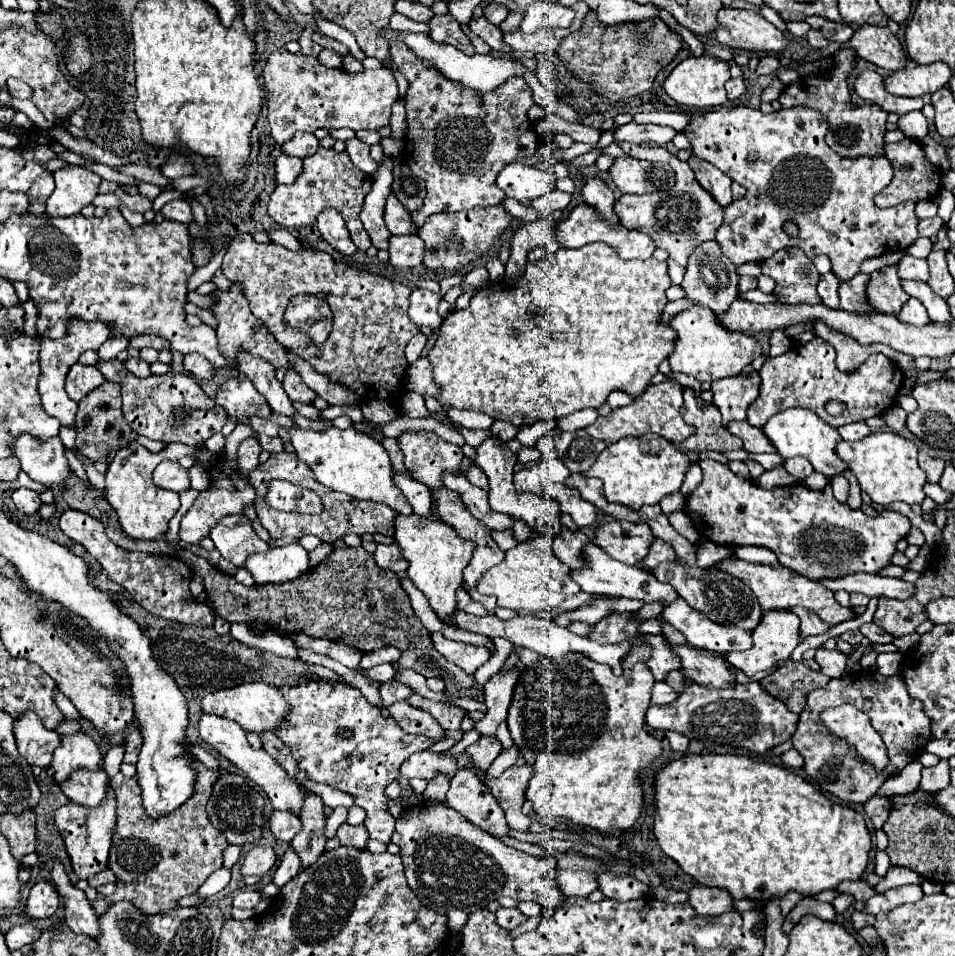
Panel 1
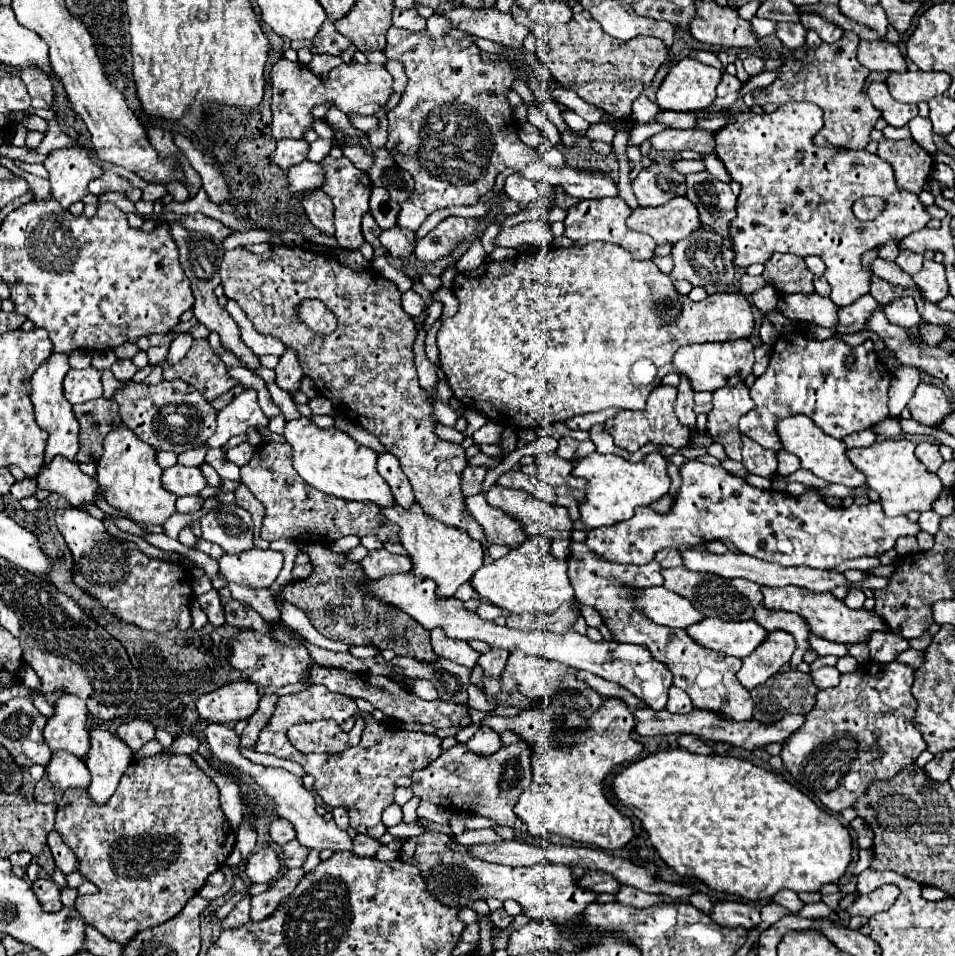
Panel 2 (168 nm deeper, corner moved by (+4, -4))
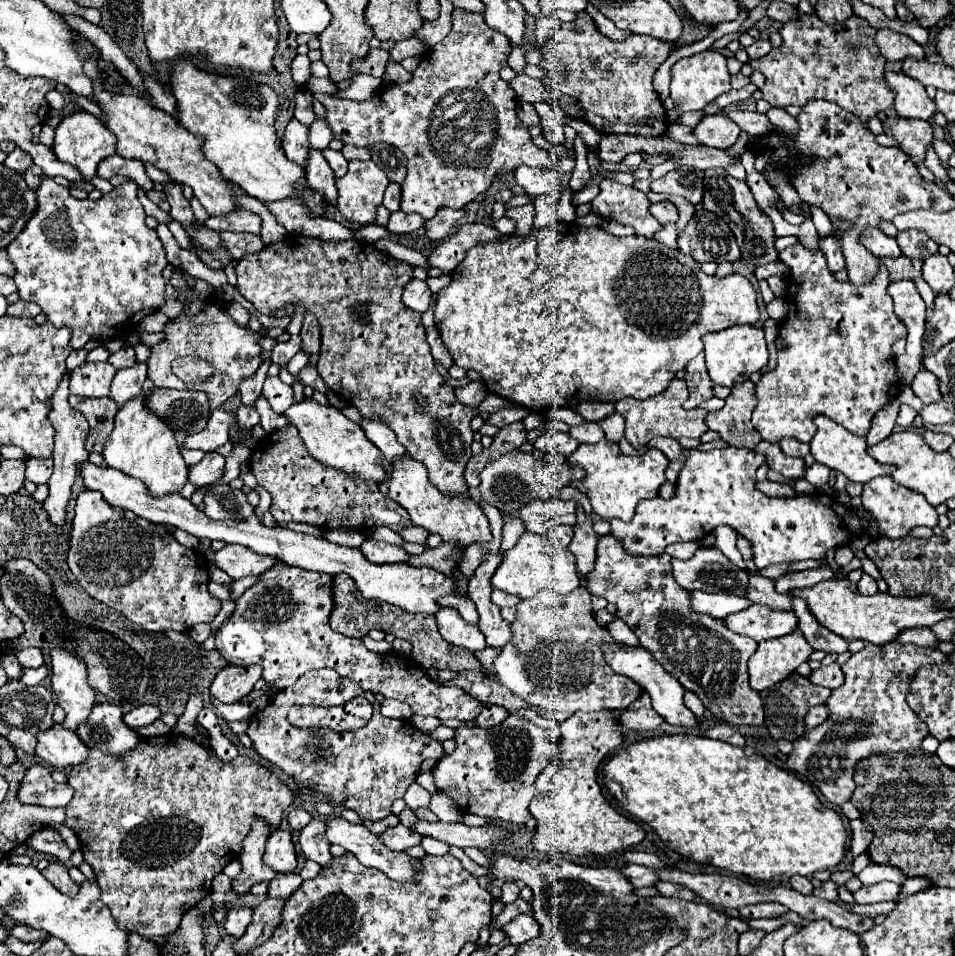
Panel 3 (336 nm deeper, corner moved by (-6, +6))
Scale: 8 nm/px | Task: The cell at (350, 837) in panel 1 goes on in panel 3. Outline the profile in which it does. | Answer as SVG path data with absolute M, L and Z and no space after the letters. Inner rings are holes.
M397 824L395 828L387 828L383 834L379 834L379 840L389 850L405 850L409 846L421 844L421 836L415 832L409 832L403 824Z

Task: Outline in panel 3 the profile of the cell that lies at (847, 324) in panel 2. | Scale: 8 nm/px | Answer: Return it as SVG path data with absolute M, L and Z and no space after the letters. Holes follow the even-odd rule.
M795 244L795 246L791 246L791 248L785 248L785 250L779 254L779 260L791 268L791 278L789 278L789 286L787 286L787 294L785 294L785 300L787 300L787 304L789 304L789 314L787 314L787 318L781 322L781 326L779 326L779 338L775 340L777 352L779 352L777 366L775 366L775 370L763 374L763 378L757 382L757 400L759 400L759 402L757 402L755 410L753 410L751 422L753 422L755 430L761 434L761 438L767 440L767 442L779 442L781 438L795 438L795 440L799 440L799 442L809 442L811 436L813 436L813 430L815 430L815 426L813 426L813 416L815 416L815 414L823 414L823 416L835 420L837 424L843 424L849 432L857 432L859 436L865 436L867 430L869 430L869 426L871 426L871 418L875 416L875 412L881 410L889 400L893 400L893 398L899 394L899 388L901 388L899 378L897 378L897 370L895 370L895 356L893 356L893 352L891 352L891 344L893 344L897 338L905 336L905 328L903 328L903 322L901 322L901 320L895 316L895 312L893 312L893 300L891 300L891 296L889 296L889 292L887 292L887 286L889 286L887 270L885 270L883 264L881 264L879 276L877 276L871 284L865 284L863 288L851 288L851 284L847 284L847 282L837 282L837 280L833 278L833 274L831 274L831 270L827 268L827 262L823 260L823 254L821 254L821 252L807 252L807 248L803 248L801 244Z

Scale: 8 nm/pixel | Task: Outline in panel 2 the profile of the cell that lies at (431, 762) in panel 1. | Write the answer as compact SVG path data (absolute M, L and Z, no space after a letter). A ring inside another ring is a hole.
M517 740L515 744L503 746L497 754L477 756L467 750L465 744L455 744L445 750L427 770L417 770L411 780L411 788L415 796L425 802L443 806L451 812L469 812L475 816L485 816L501 826L515 826L513 804L519 794L531 784L533 778L533 750L525 740Z

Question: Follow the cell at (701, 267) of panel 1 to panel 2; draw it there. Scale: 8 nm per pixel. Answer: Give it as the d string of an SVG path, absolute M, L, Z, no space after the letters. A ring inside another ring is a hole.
M695 230L689 234L689 238L683 238L681 242L675 242L671 248L671 258L673 258L673 272L671 276L675 280L689 280L693 286L705 286L709 294L715 292L727 292L731 290L733 284L733 250L725 246L725 240L715 234L713 230ZM683 254L683 256L681 256Z

